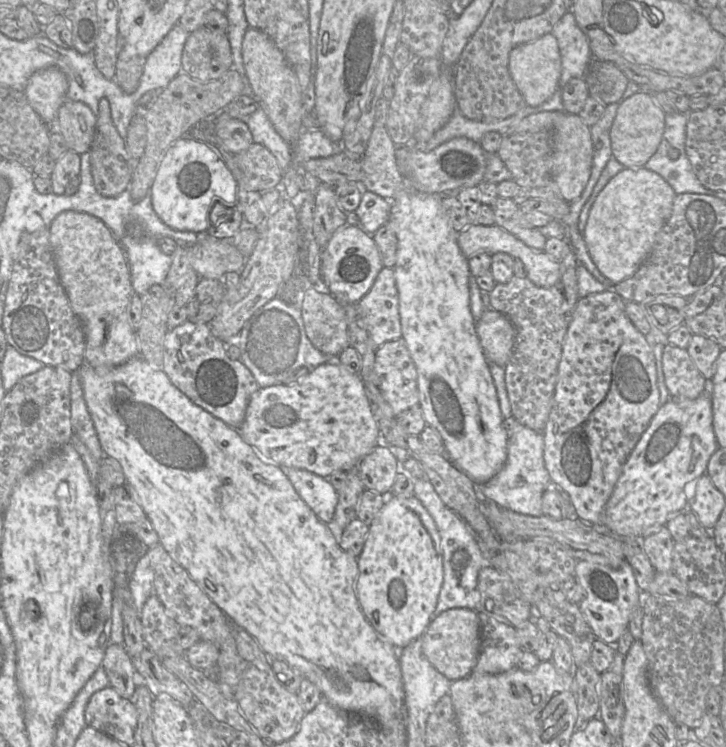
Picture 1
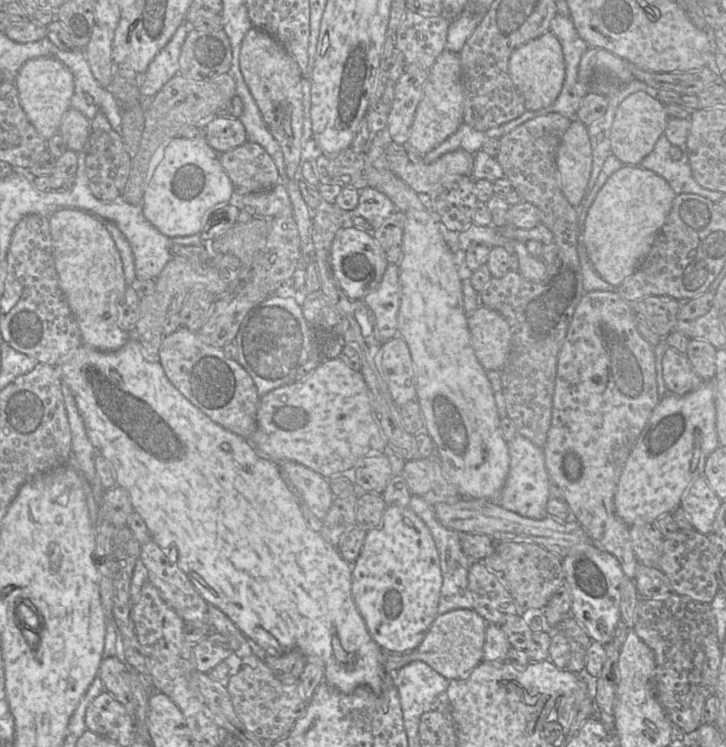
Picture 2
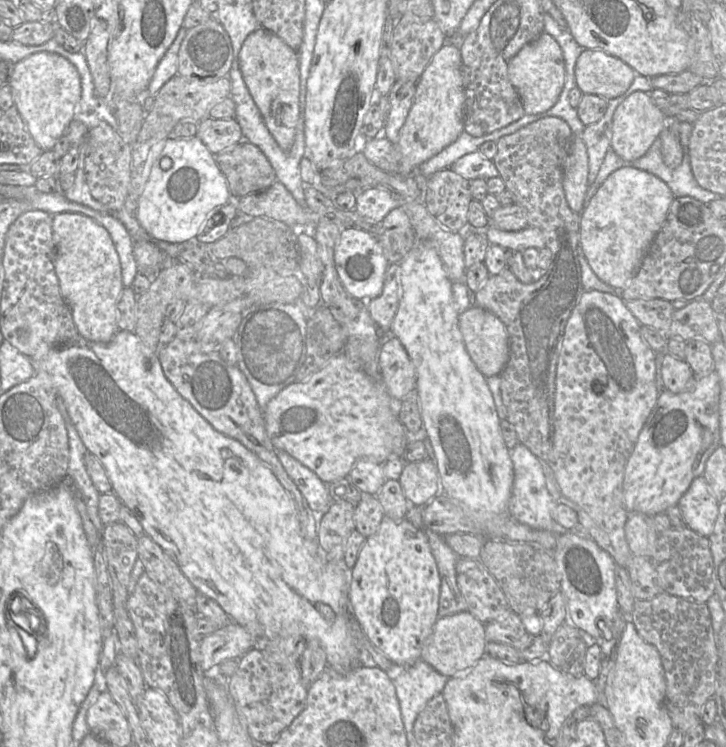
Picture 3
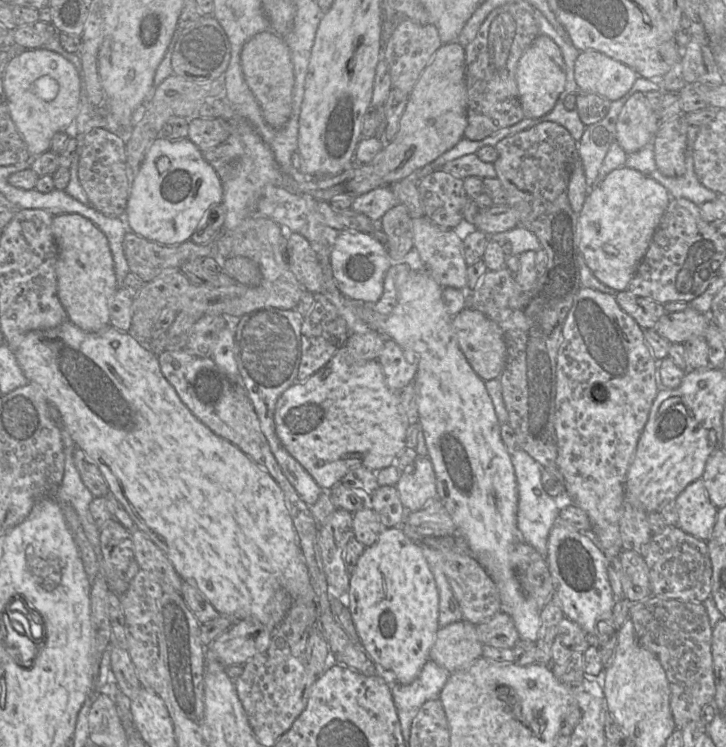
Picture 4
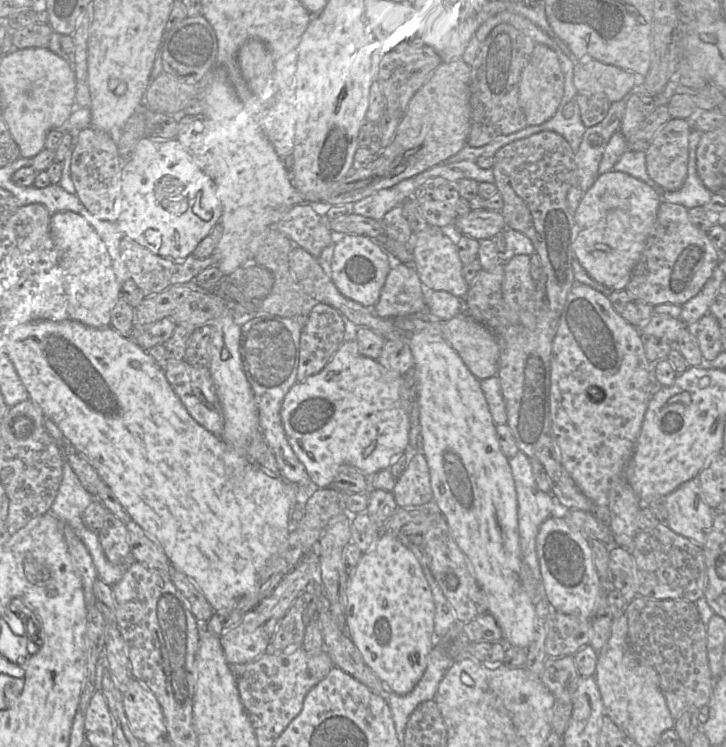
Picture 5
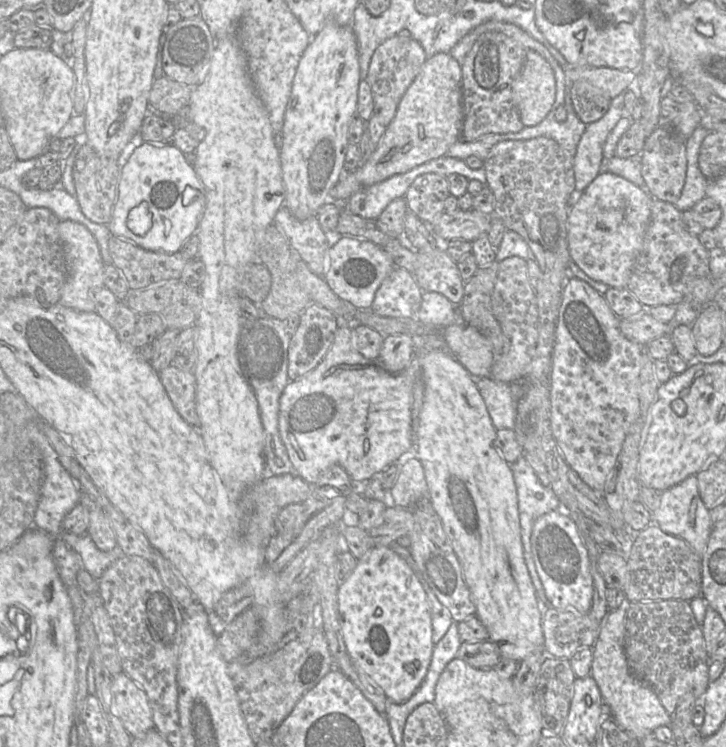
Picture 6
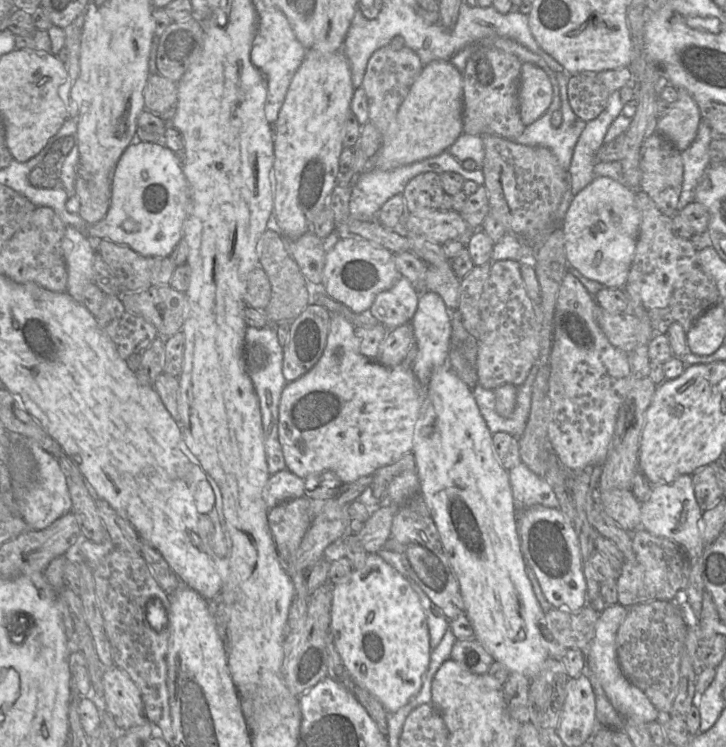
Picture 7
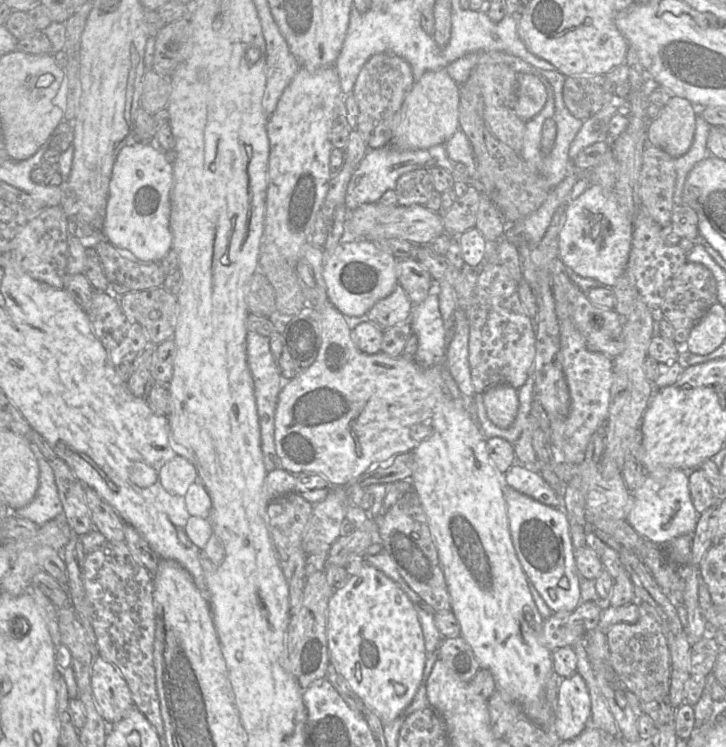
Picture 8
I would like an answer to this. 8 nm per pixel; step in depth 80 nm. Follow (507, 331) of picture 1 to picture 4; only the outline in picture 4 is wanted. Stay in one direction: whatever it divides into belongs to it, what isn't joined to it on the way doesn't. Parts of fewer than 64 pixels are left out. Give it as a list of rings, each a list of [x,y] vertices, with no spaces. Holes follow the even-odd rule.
[[[467,306],[452,318],[452,326],[458,345],[475,373],[484,381],[499,378],[506,362],[506,343],[498,324]]]

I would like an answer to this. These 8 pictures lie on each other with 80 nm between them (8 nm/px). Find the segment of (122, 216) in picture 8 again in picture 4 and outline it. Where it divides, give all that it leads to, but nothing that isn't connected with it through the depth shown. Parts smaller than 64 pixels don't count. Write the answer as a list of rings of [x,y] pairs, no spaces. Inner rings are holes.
[[[157,138],[145,154],[139,171],[130,184],[129,197],[123,219],[129,231],[152,242],[162,245],[175,245],[190,240],[205,212],[213,205],[222,202],[223,183],[213,167],[207,163],[203,153],[188,138],[182,140],[167,140]],[[166,156],[170,159],[170,167],[165,172],[159,172],[157,161]]]

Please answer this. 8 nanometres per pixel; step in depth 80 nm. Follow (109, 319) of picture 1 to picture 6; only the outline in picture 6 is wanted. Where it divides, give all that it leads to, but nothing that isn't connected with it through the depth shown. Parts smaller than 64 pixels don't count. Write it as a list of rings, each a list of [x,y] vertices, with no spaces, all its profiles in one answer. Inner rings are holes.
[[[72,220],[59,221],[59,233],[66,265],[66,280],[58,303],[80,312],[95,312],[93,293],[104,287],[105,269],[97,241],[86,226]]]

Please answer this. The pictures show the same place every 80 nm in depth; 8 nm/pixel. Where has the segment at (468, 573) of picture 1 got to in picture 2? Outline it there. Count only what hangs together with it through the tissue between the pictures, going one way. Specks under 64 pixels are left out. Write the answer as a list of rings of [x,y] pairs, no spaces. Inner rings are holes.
[[[412,495],[408,506],[428,527],[439,554],[443,584],[440,591],[437,614],[441,615],[455,609],[473,609],[473,596],[468,588],[468,572],[474,562],[482,560],[471,559],[463,552],[460,543],[460,533],[466,532],[457,532],[444,527],[437,520],[432,505],[422,496]]]

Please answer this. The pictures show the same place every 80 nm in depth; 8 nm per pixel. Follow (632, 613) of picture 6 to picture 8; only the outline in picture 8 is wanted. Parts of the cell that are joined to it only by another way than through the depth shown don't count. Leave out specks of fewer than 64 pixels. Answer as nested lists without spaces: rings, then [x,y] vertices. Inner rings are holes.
[[[640,603],[638,611],[640,614],[638,622],[616,623],[606,633],[611,665],[627,690],[633,692],[641,702],[668,699],[671,656],[666,636],[652,607]]]

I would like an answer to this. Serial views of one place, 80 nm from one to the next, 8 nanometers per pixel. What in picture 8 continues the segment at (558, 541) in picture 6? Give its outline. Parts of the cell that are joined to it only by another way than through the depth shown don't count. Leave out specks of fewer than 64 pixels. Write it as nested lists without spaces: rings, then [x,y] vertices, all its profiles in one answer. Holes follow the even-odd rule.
[[[504,484],[509,530],[517,558],[530,582],[549,608],[572,612],[581,602],[578,573],[569,522],[561,508],[551,507]]]

